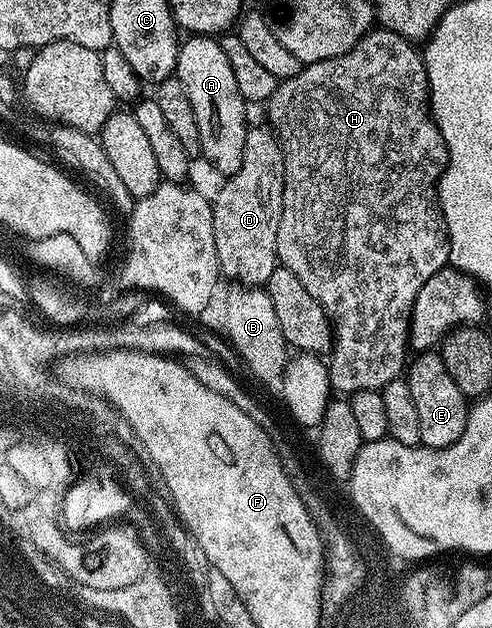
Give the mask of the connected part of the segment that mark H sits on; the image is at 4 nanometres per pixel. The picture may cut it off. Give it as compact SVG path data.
M369 30L346 54L321 58L313 64L303 65L300 72L294 78L279 81L274 94L266 101L269 120L267 120L267 123L270 125L272 131L276 133L276 139L280 142L280 149L284 152L284 193L282 194L282 218L278 222L278 234L276 235L276 259L282 267L290 270L290 274L294 274L294 278L298 278L298 282L302 282L302 286L306 286L306 291L310 294L310 298L317 300L322 306L322 310L326 310L328 320L332 323L332 351L327 353L326 356L328 380L332 383L333 389L340 394L351 394L361 392L362 390L370 390L371 392L383 390L391 380L401 379L402 373L406 368L404 351L407 353L410 348L408 343L408 327L410 326L410 318L412 317L414 298L418 298L418 290L422 290L422 286L426 286L426 282L430 282L430 278L434 278L434 274L438 274L438 270L442 270L448 264L448 231L444 225L444 215L440 209L440 198L438 195L440 178L444 174L445 166L448 165L448 147L430 111L428 102L428 75L426 74L424 57L421 49L413 41L407 40L404 36L399 36L397 32L387 30L376 31Z

